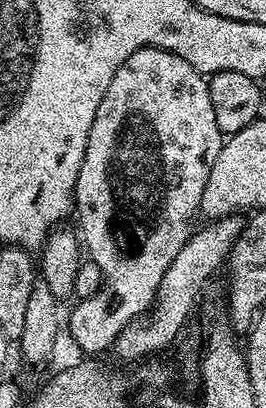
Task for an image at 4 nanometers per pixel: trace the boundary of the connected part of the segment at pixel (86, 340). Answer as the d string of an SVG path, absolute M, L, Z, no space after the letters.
M145 46L138 51L133 51L116 69L116 73L112 77L112 81L108 85L108 89L96 109L96 121L92 121L92 125L90 126L84 161L80 165L80 173L74 186L76 215L78 211L78 223L76 222L76 227L80 232L80 239L84 244L85 254L88 256L89 262L91 259L106 274L106 291L92 296L91 299L84 300L83 303L75 302L73 304L75 307L74 312L70 315L70 335L74 338L75 345L80 350L86 351L82 353L98 353L94 351L109 352L113 348L118 334L128 324L134 322L135 319L145 316L150 308L154 306L158 298L160 281L164 277L164 273L168 273L168 265L172 265L172 261L176 261L176 255L180 253L180 249L184 249L184 245L191 237L191 232L189 230L150 230L157 223L166 223L169 219L186 219L190 214L195 214L198 211L198 206L204 193L204 185L208 185L208 173L220 153L223 142L224 136L220 125L216 125L216 112L212 110L212 97L210 96L210 84L207 76L203 75L201 71L197 71L192 65L188 65L188 61L184 61L176 53L166 51L162 47Z

